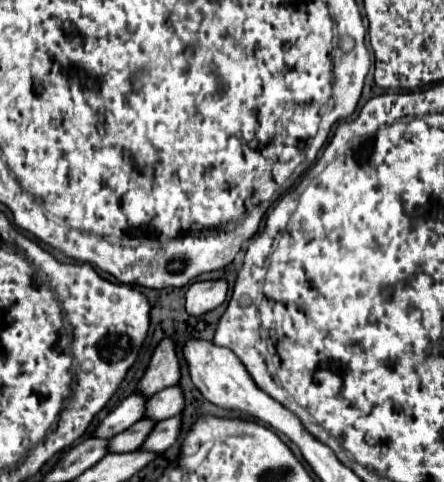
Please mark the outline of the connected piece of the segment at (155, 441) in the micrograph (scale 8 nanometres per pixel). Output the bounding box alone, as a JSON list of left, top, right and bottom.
[142,416,182,452]

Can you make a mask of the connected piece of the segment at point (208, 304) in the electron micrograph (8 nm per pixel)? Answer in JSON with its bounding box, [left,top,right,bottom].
[186,280,228,316]

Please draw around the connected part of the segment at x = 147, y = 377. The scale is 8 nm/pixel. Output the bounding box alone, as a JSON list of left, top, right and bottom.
[138,338,180,396]

